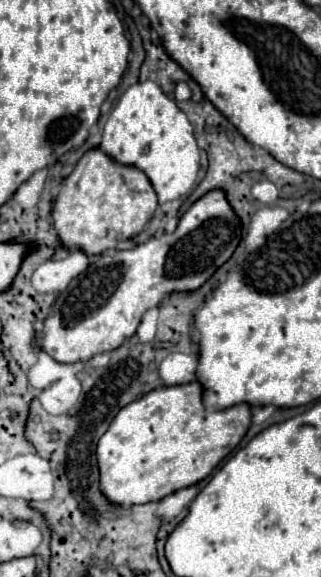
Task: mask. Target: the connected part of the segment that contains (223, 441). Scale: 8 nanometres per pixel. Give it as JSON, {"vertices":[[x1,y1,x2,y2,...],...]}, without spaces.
{"vertices":[[201,384,163,386,127,404,97,444,99,488,111,504,133,506,157,502,171,492,205,480,241,442,251,412,247,404,209,414,189,414,187,398,201,398]]}

